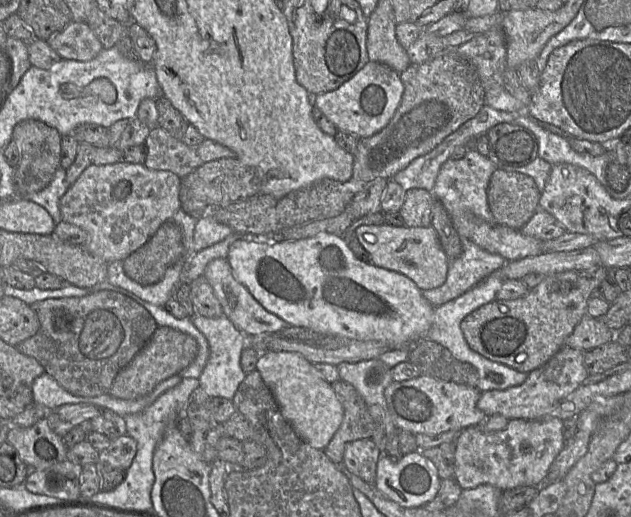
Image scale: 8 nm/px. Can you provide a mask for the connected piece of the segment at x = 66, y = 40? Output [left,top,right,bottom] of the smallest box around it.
[47,21,103,62]

